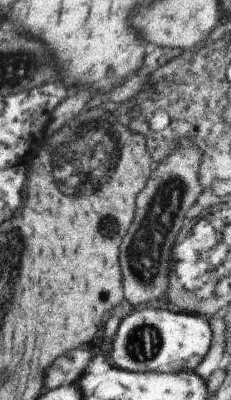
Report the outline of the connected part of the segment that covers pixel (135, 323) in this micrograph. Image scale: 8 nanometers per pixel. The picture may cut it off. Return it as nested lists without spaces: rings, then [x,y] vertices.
[[[145,307],[121,321],[109,353],[113,365],[129,372],[194,371],[211,349],[212,335],[209,323],[199,314],[182,313],[168,307]]]

